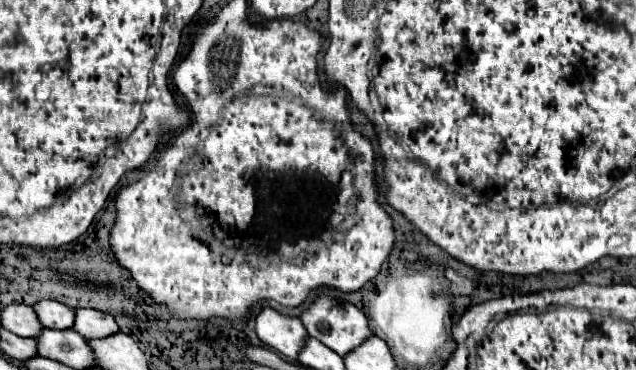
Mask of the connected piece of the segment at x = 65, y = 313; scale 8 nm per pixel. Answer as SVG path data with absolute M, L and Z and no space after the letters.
M39 300L33 304L33 310L45 328L63 330L63 328L71 328L73 324L73 308L57 300Z

